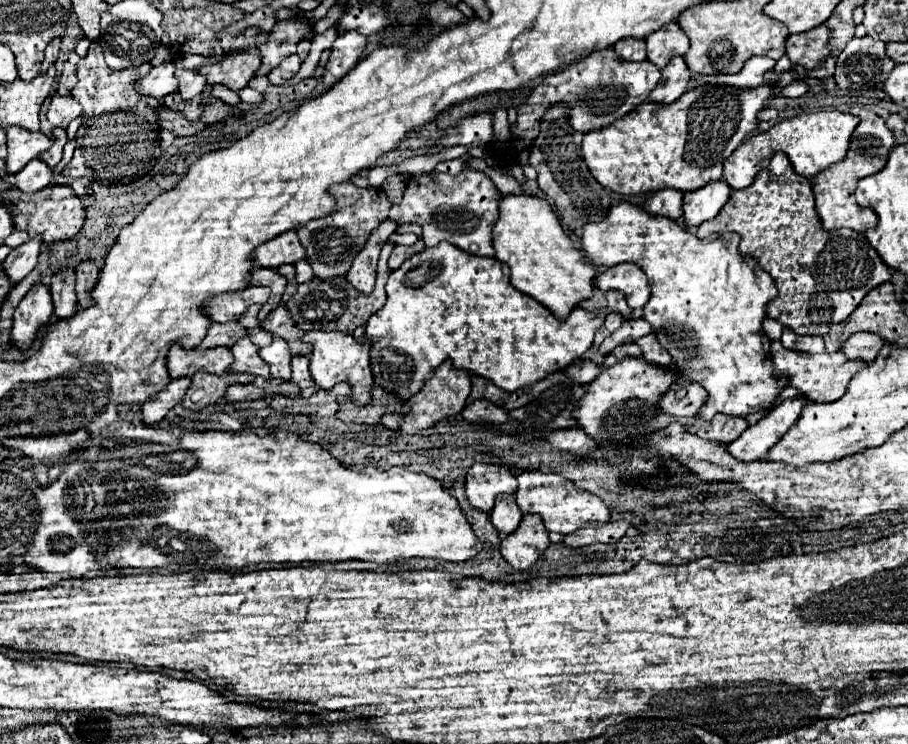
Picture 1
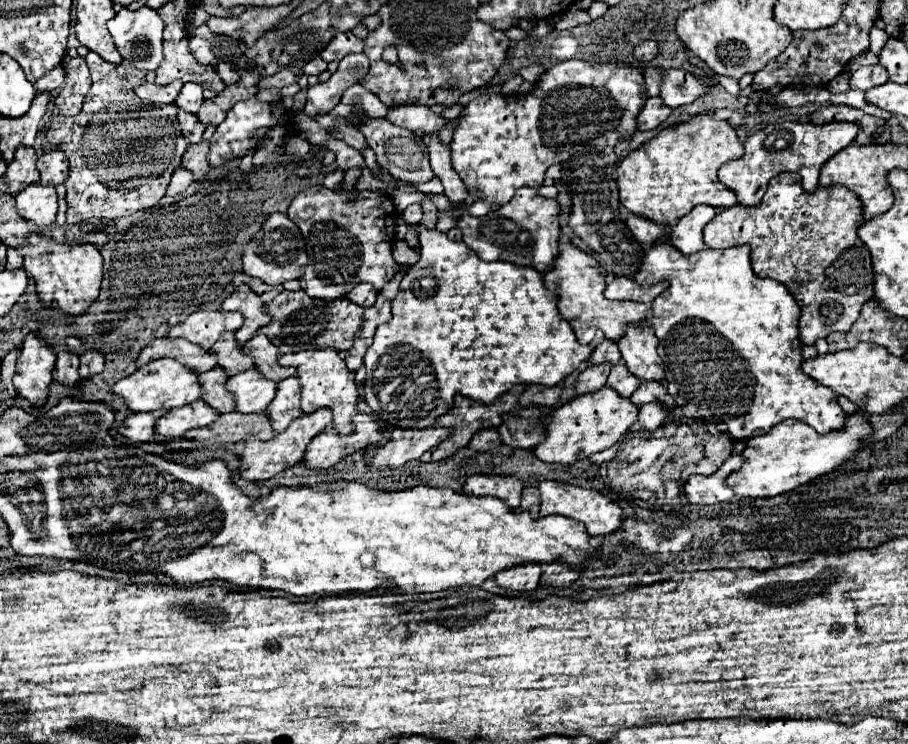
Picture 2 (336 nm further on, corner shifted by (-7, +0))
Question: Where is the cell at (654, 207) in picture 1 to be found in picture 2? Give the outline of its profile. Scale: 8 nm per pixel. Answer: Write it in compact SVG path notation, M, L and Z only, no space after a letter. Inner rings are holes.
M634 214L628 216L626 224L628 224L628 228L634 234L634 238L640 244L654 244L654 242L658 242L664 236L664 226L654 224L654 222L648 222L646 218L638 218Z

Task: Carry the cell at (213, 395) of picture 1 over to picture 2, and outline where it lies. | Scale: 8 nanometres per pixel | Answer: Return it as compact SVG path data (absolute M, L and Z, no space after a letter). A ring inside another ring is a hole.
M196 400L188 406L180 406L176 410L168 410L162 418L156 420L156 432L166 436L168 440L182 438L186 430L198 428L198 426L208 426L214 422L218 414L212 414L208 406L204 406L204 400Z

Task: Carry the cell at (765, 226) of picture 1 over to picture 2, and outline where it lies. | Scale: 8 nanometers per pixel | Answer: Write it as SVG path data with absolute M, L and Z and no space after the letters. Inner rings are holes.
M778 174L772 178L764 194L764 202L758 208L754 206L748 210L746 206L738 204L728 210L720 210L706 224L703 240L708 248L748 244L754 272L758 276L782 282L798 300L798 306L802 308L798 322L800 340L802 344L814 344L818 338L826 338L832 332L848 332L852 328L860 316L862 304L874 296L874 274L870 252L856 234L858 226L864 222L860 198L844 186L834 186L830 190L818 188L814 194L808 194L798 182L790 182L790 176L792 174Z

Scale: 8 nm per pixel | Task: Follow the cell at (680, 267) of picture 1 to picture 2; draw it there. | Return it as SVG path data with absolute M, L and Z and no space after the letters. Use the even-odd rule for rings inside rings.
M658 242L646 254L636 282L668 282L668 290L652 303L650 322L658 336L658 354L666 366L666 388L678 408L692 408L692 418L706 422L708 432L718 434L716 422L722 418L738 418L738 428L726 428L734 440L766 434L788 418L816 428L818 434L844 428L846 414L838 404L838 394L802 372L804 358L798 338L800 306L784 284L754 274L748 246L732 246L726 250L704 248L692 256L684 256L668 242Z

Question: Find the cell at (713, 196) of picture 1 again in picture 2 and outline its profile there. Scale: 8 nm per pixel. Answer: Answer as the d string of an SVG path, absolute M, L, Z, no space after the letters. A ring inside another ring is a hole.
M696 206L696 210L692 210L690 214L676 222L670 234L670 244L688 256L700 252L704 248L702 230L712 220L712 216L716 216L716 208Z

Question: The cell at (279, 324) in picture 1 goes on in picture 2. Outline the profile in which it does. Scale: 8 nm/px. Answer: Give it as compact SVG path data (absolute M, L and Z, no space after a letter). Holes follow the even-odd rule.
M256 334L252 336L246 344L242 344L244 354L248 354L254 360L254 368L268 380L280 382L288 376L294 376L294 370L276 366L276 358L278 358L278 350L276 346L272 346L272 342L268 342L268 338L264 338L264 334Z

